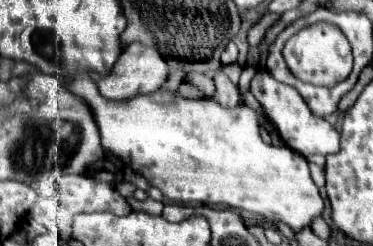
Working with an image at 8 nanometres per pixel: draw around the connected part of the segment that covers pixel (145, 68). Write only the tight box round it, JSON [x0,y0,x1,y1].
[90,44,168,100]

